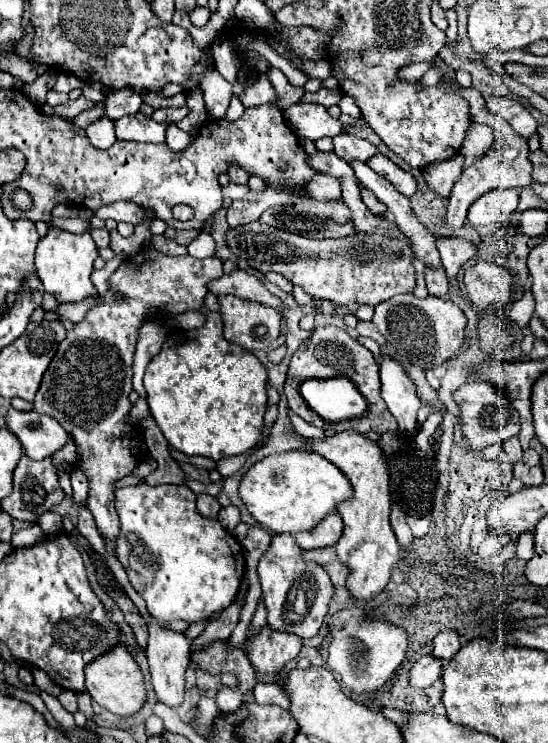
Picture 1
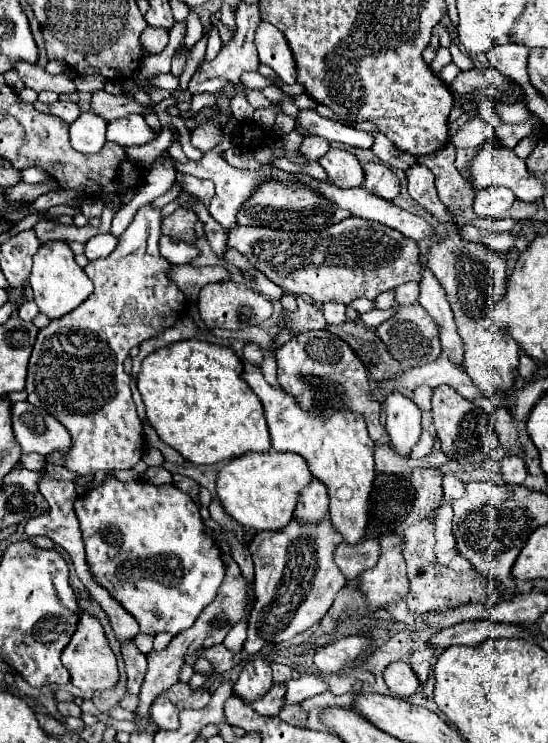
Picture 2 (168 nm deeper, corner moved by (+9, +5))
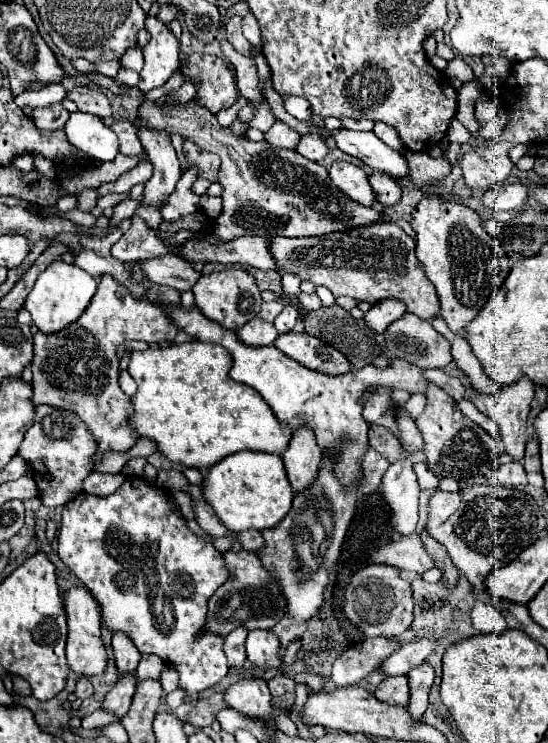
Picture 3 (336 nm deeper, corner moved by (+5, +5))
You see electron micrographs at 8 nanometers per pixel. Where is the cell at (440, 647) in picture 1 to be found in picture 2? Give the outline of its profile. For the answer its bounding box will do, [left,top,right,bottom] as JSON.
[409,644,433,686]

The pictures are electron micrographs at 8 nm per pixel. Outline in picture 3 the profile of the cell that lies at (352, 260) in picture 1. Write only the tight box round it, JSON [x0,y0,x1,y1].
[269,222,439,320]

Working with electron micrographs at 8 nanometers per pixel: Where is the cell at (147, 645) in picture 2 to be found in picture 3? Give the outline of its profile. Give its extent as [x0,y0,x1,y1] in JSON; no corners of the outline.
[135,654,165,680]

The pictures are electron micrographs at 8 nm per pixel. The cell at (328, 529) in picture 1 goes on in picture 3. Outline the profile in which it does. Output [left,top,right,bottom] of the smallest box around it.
[283,430,321,494]

